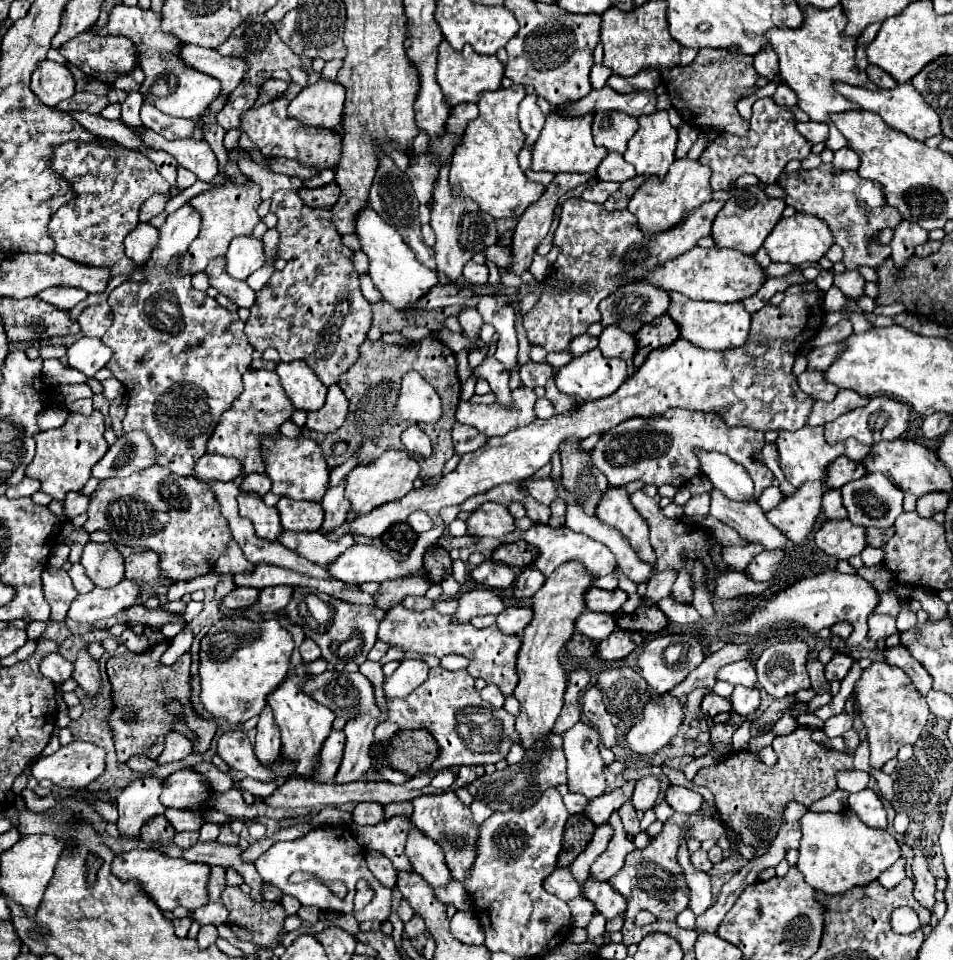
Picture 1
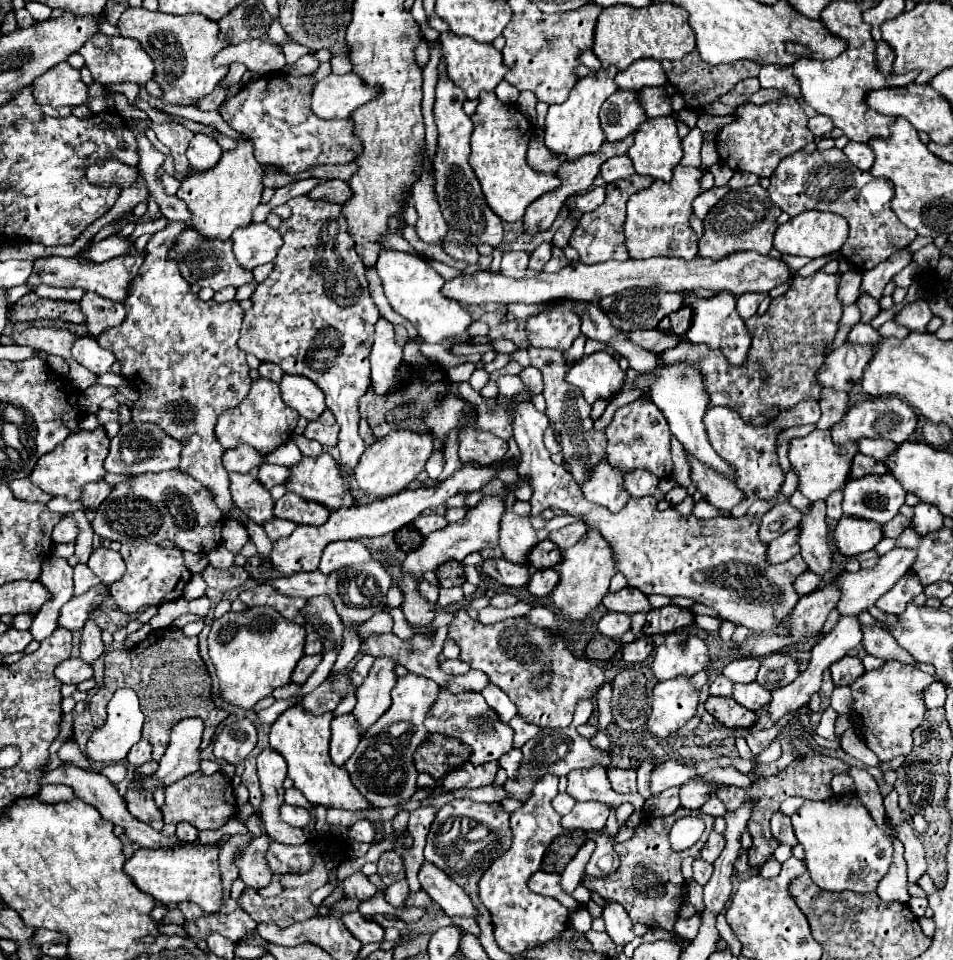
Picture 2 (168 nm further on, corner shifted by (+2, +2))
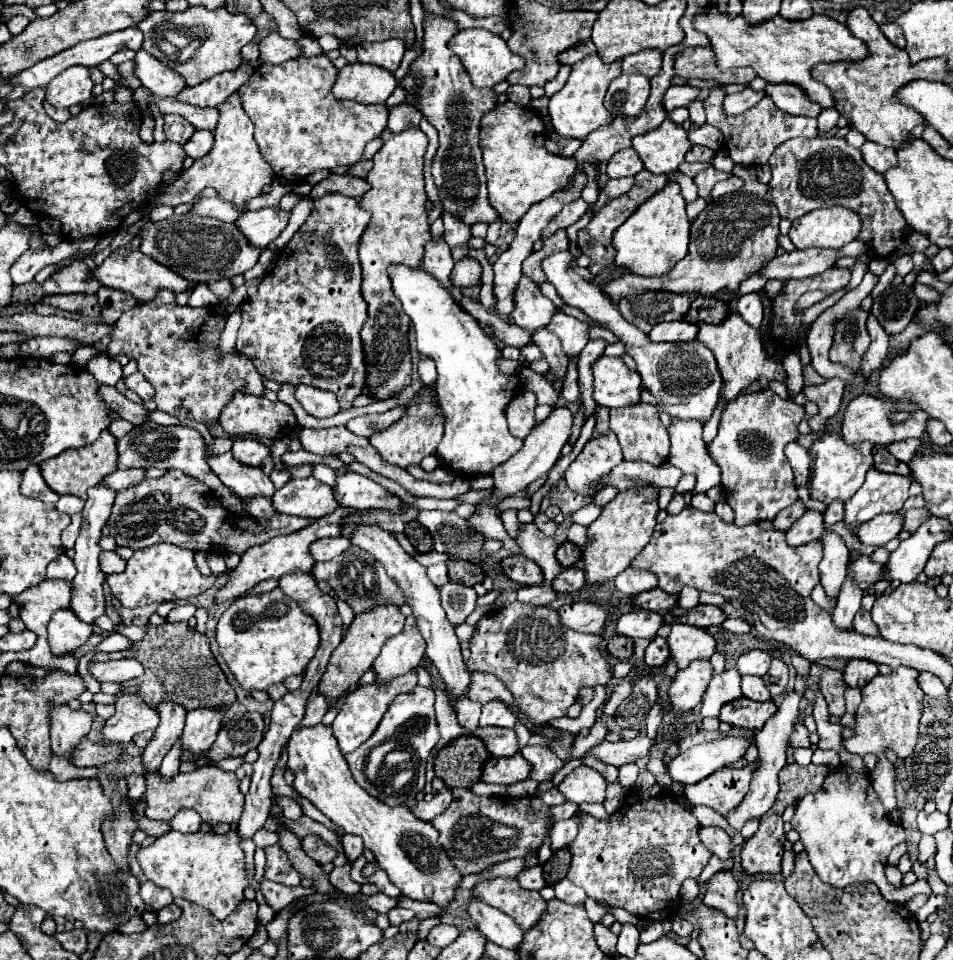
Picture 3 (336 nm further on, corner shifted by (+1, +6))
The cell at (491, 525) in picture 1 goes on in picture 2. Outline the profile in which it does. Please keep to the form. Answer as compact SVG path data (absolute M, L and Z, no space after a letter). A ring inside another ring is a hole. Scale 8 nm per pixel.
M506 512L500 528L500 548L504 558L514 564L526 564L530 550L538 544L538 534L530 524L528 516Z

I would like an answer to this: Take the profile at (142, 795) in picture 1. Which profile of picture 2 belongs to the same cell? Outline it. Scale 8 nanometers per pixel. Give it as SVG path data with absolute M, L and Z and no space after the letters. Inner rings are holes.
M186 718L174 724L170 732L170 746L160 760L158 772L150 780L142 780L144 792L152 794L156 786L168 786L200 768L200 742L204 722L200 718Z

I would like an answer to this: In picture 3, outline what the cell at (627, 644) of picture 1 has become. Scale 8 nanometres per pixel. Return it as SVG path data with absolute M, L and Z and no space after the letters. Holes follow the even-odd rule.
M655 636L655 640L651 640L645 650L645 664L647 666L665 666L667 658L669 658L667 640L661 636Z

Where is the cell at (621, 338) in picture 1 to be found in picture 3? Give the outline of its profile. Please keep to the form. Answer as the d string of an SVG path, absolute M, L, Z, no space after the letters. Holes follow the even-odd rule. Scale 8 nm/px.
M661 322L655 324L653 330L649 332L649 338L653 342L691 342L695 340L697 334L697 326L689 324L689 322Z

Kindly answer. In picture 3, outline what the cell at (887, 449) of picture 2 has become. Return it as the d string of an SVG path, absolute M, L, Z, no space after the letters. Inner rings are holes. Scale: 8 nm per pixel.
M903 440L903 442L895 442L895 444L887 444L885 448L889 450L889 454L893 454L895 458L899 458L901 462L907 462L907 460L911 460L915 454L917 454L917 450L919 450L919 440Z

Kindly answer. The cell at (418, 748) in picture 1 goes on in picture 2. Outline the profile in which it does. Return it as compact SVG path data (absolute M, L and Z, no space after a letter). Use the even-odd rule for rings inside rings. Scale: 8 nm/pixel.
M432 734L432 738L422 744L422 748L418 748L414 758L418 772L428 772L434 780L442 780L448 772L468 762L470 754L472 748L468 748L460 740L442 734Z

